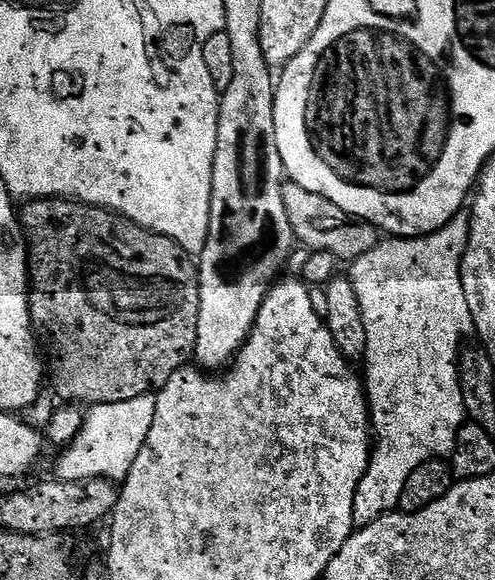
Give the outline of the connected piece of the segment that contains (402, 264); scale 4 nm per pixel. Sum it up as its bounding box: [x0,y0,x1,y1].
[348,213,474,528]

